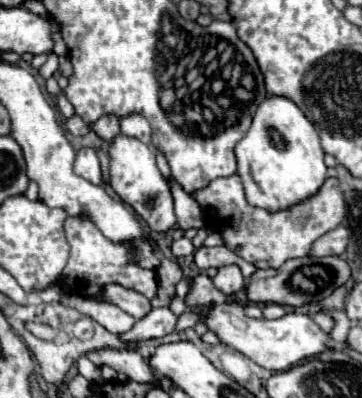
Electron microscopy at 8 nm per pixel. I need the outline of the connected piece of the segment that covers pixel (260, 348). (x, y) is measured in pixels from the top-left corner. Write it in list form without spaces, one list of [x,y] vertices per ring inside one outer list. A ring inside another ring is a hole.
[[[198,275],[192,279],[190,291],[186,295],[188,307],[210,307],[206,311],[206,325],[220,337],[220,343],[240,351],[256,365],[268,371],[286,371],[300,363],[302,359],[316,357],[324,351],[330,351],[332,345],[328,341],[328,333],[324,333],[308,315],[302,313],[286,313],[280,319],[250,319],[244,315],[244,305],[232,301],[228,295],[220,293],[208,275]]]

